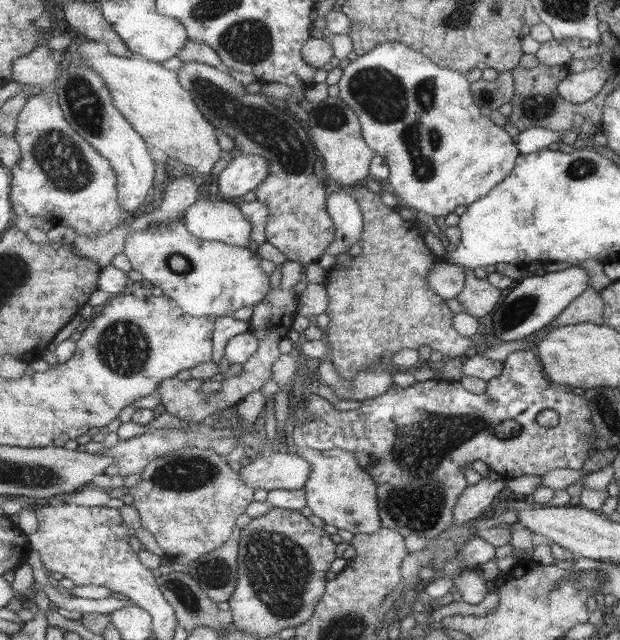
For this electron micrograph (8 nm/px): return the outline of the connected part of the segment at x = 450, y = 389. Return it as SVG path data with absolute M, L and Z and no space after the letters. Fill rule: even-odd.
M520 348L517 351L508 354L506 360L501 362L502 373L492 378L487 382L485 392L482 396L470 394L468 390L462 388L462 385L458 381L437 379L434 377L432 380L424 380L424 382L418 382L409 388L400 388L396 384L392 384L389 392L378 396L378 398L370 398L364 402L361 402L361 406L356 410L350 411L338 411L326 398L313 394L307 400L306 408L310 412L311 419L298 425L298 427L291 428L290 435L294 440L294 444L298 447L308 447L318 451L326 452L330 450L347 450L354 453L361 462L361 465L366 472L373 476L373 479L377 482L378 487L378 499L381 508L381 520L384 528L395 530L399 532L404 538L410 536L410 534L416 534L423 536L424 538L432 538L437 534L440 534L443 530L446 530L453 524L453 509L454 504L457 504L457 499L461 495L461 492L465 490L466 480L460 472L460 466L473 462L473 460L481 460L486 463L486 466L490 470L493 470L500 477L504 479L518 478L519 476L528 476L529 474L535 474L536 476L542 476L549 470L554 468L570 468L570 470L580 470L583 465L584 459L587 457L589 450L591 449L591 442L594 442L594 433L592 433L592 425L588 422L590 418L590 412L588 412L588 406L584 404L584 400L574 400L574 396L570 392L560 392L558 388L550 388L550 382L546 382L546 378L542 376L542 368L540 368L540 361L534 358L534 354L530 354L528 349ZM544 410L554 410L558 414L558 424L552 426L552 428L543 428L536 423L536 415Z

